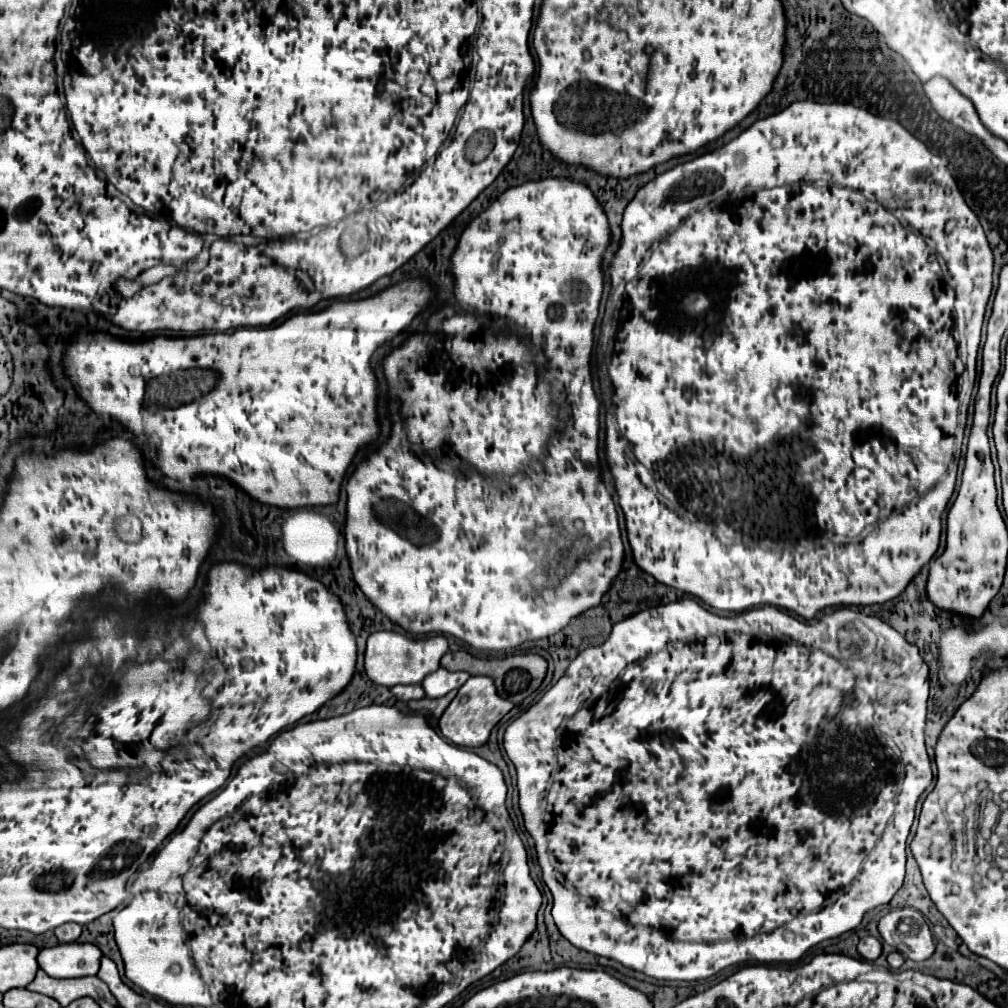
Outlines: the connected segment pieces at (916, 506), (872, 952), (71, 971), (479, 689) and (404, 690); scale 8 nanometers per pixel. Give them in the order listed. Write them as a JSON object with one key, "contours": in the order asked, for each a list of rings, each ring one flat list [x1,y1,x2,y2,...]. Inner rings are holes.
{"contours":[[[794,102,780,114,754,122,724,148,678,164,644,184,624,208,620,246,610,262,610,274,614,276,612,286,618,298,618,318,612,324,614,352,608,364,608,376,614,386,612,398,616,418,614,408,608,408,604,444,618,504,626,518,632,558,638,568,658,582,698,596,708,606,724,612,742,612,746,608,770,604,810,620,826,606,884,604,902,594,918,570,930,562,940,544,940,518,954,492,961,458,962,442,956,454,954,436,960,412,958,378,968,372,974,386,980,328,992,292,992,268,994,256,986,234,960,194,954,176,940,162,940,156,932,154,926,144,912,136,900,122,876,116,852,104],[774,136,782,138,782,148,770,148],[696,290,706,294,710,308,694,318,690,308,680,306,684,306,688,294],[800,422,808,422,806,440,804,434,798,432],[770,442,780,444,780,450,766,452,772,448],[632,456,644,464,654,478,664,480,672,488,673,499,665,498,663,504,655,489,646,488,640,482],[712,484,718,486,720,492,712,492]],[[864,936,864,938,858,942,858,952,860,952,860,956,862,956,864,960,874,962,874,960,882,954,882,944,880,944,876,938,872,938,872,936]],[[58,944,38,954,38,966,54,978,94,976,100,968,102,952,94,944]],[[470,676,468,682,458,690,458,694,450,702,450,706,440,716,438,728,440,728,442,736,446,740,450,740,452,744,466,746,466,748,476,748,476,746,482,746,488,740,490,730,502,720,504,714,508,714,512,710,512,706,514,706,512,702,498,696,492,678]],[[392,686,390,690,392,690,392,694,394,694,398,700,404,700,404,702,424,698,422,686]]]}

